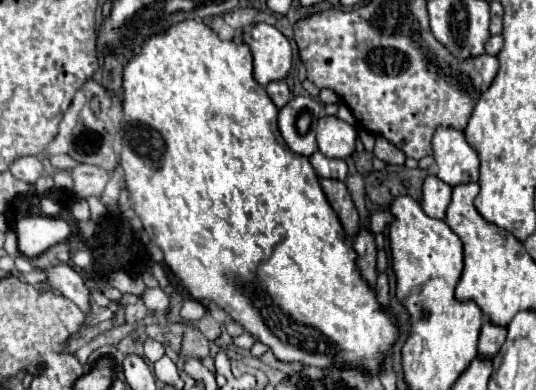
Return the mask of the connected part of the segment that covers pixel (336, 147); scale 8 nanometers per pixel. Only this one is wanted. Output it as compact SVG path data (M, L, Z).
M323 116L317 122L317 144L319 150L329 158L347 158L355 150L357 132L351 124L337 116Z

